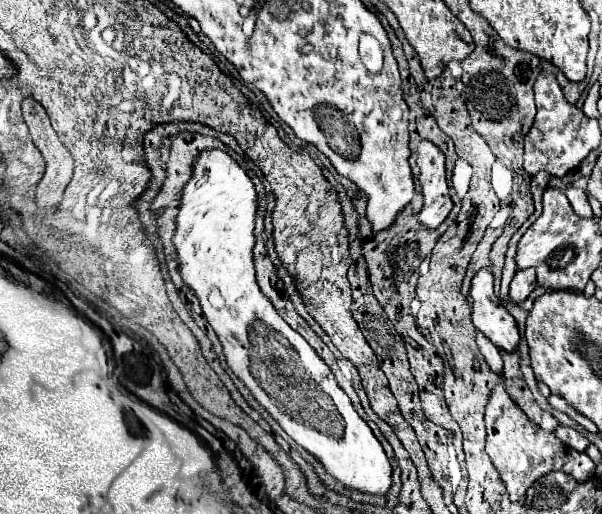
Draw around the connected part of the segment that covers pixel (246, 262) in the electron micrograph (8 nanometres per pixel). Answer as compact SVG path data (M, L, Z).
M208 150L194 162L192 180L186 184L180 198L178 226L174 234L174 246L180 256L180 274L188 288L192 288L202 304L208 324L216 330L228 366L246 384L254 398L264 406L286 434L316 456L328 474L346 484L348 488L384 496L392 484L392 466L384 454L382 444L372 434L370 426L358 416L346 392L336 384L334 374L316 350L292 330L274 310L270 300L262 294L256 282L252 246L254 246L254 218L256 218L256 190L250 176L222 150Z

